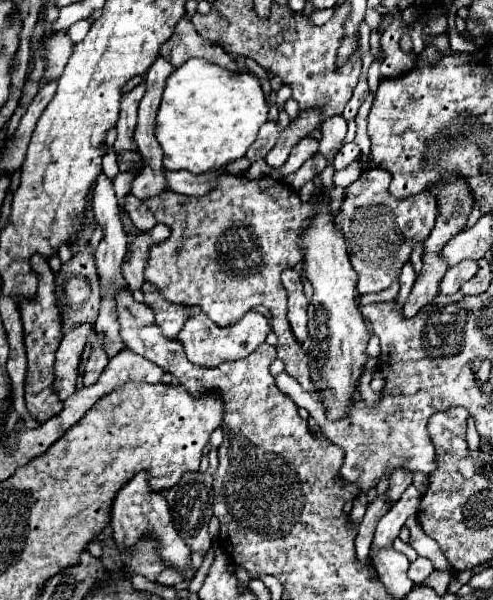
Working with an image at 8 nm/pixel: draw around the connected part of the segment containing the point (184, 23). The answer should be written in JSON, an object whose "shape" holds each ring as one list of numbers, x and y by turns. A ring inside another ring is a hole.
{"shape":[[184,16,178,22,172,38,168,40,168,44,162,46,160,56,170,60,170,64,174,64,174,66,182,66,188,58,204,58,204,60,210,60,210,62,222,66,222,68,238,72,234,58,228,56,220,46,214,46,208,40,204,40,196,32,196,28,192,26,188,16]]}

